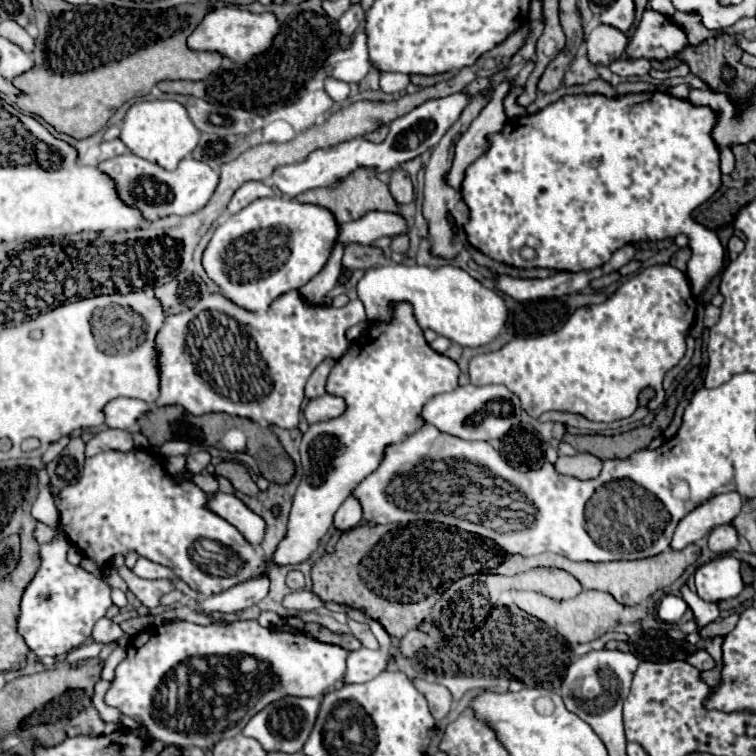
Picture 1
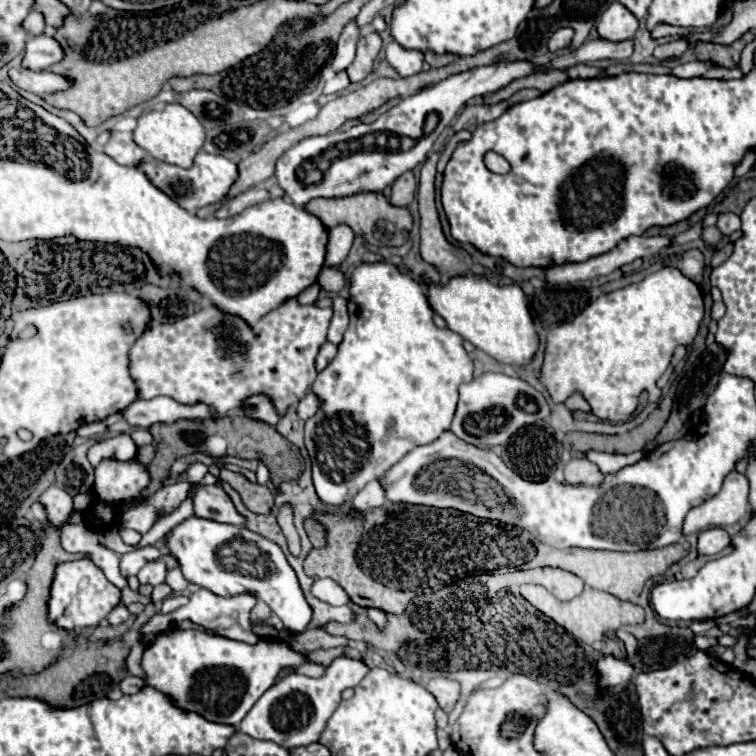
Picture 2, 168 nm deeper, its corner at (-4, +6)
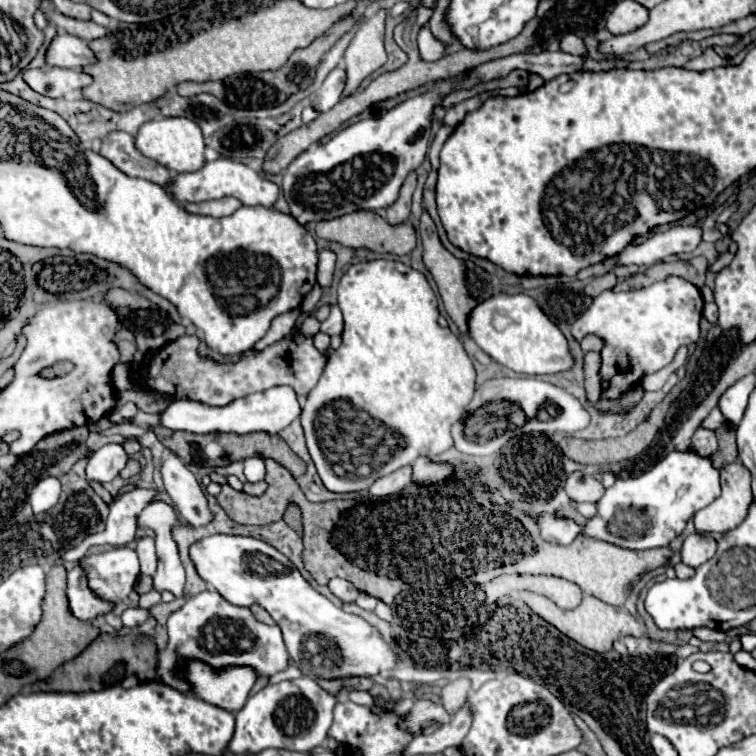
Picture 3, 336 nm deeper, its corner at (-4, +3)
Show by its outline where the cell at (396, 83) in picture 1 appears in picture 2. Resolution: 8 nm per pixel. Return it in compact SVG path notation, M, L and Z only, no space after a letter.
M396 42L388 44L388 48L384 50L384 56L386 56L388 64L398 72L400 78L408 78L412 74L418 74L424 66L424 54L422 52L404 50Z

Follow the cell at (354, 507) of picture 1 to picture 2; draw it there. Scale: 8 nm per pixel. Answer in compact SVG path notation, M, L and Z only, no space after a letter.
M372 480L360 490L360 494L356 494L356 498L352 500L352 508L360 510L360 512L368 512L372 508L384 506L384 502L386 502L386 498L384 498L382 486L378 484L378 480Z

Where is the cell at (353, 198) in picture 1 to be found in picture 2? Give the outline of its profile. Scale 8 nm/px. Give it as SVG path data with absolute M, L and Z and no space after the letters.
M382 192L352 194L348 198L314 198L312 202L308 202L306 210L318 216L328 228L348 224L358 236L362 236L372 246L402 246L412 230L412 214L408 212L408 208L392 206Z

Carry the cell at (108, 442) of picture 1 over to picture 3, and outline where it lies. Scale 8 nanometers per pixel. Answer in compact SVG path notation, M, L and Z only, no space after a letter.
M104 445L90 457L88 467L86 467L86 477L90 481L108 483L114 477L118 477L126 461L128 461L128 455L120 445Z

